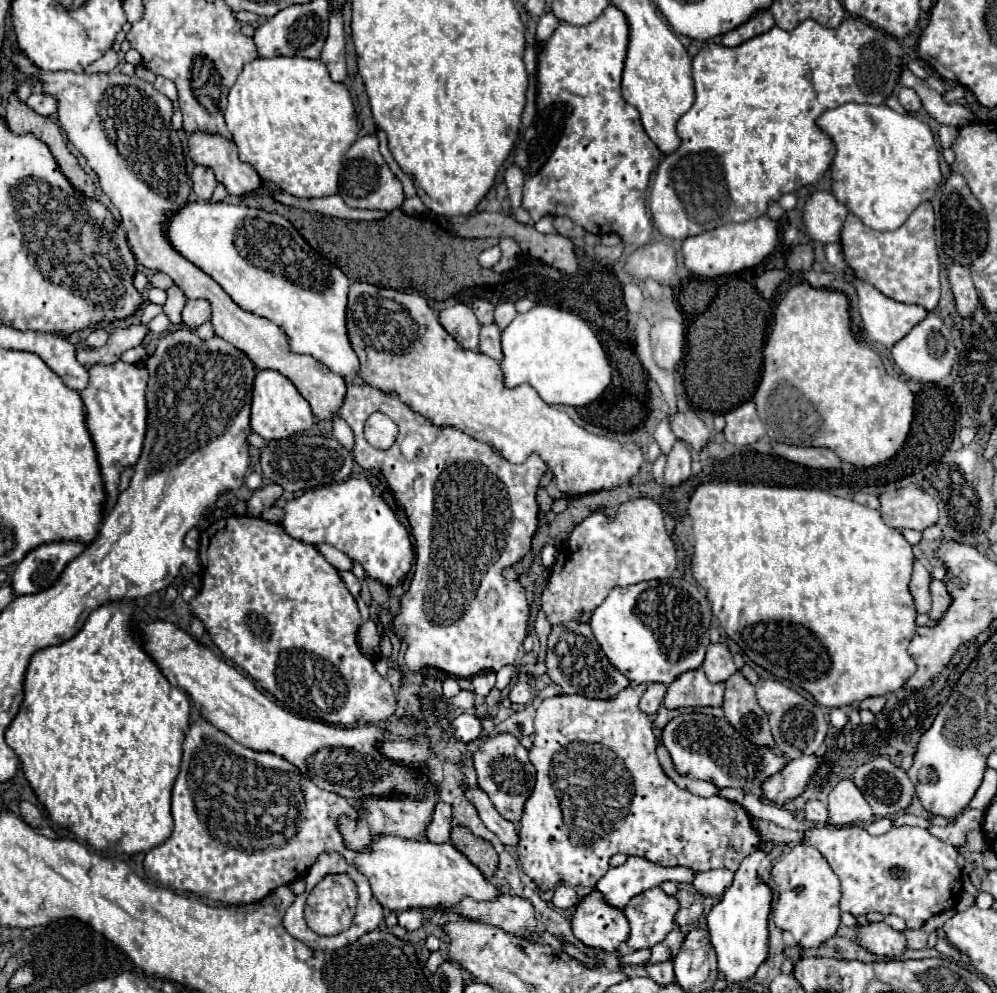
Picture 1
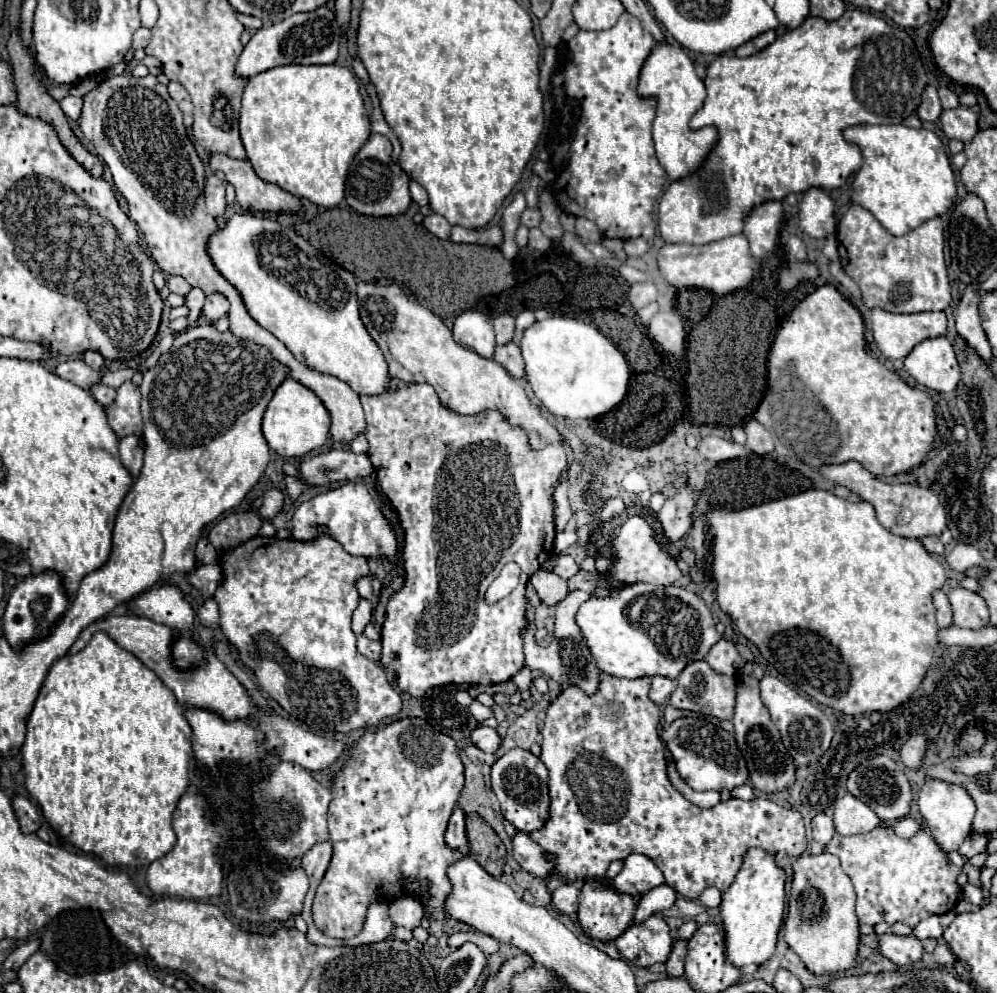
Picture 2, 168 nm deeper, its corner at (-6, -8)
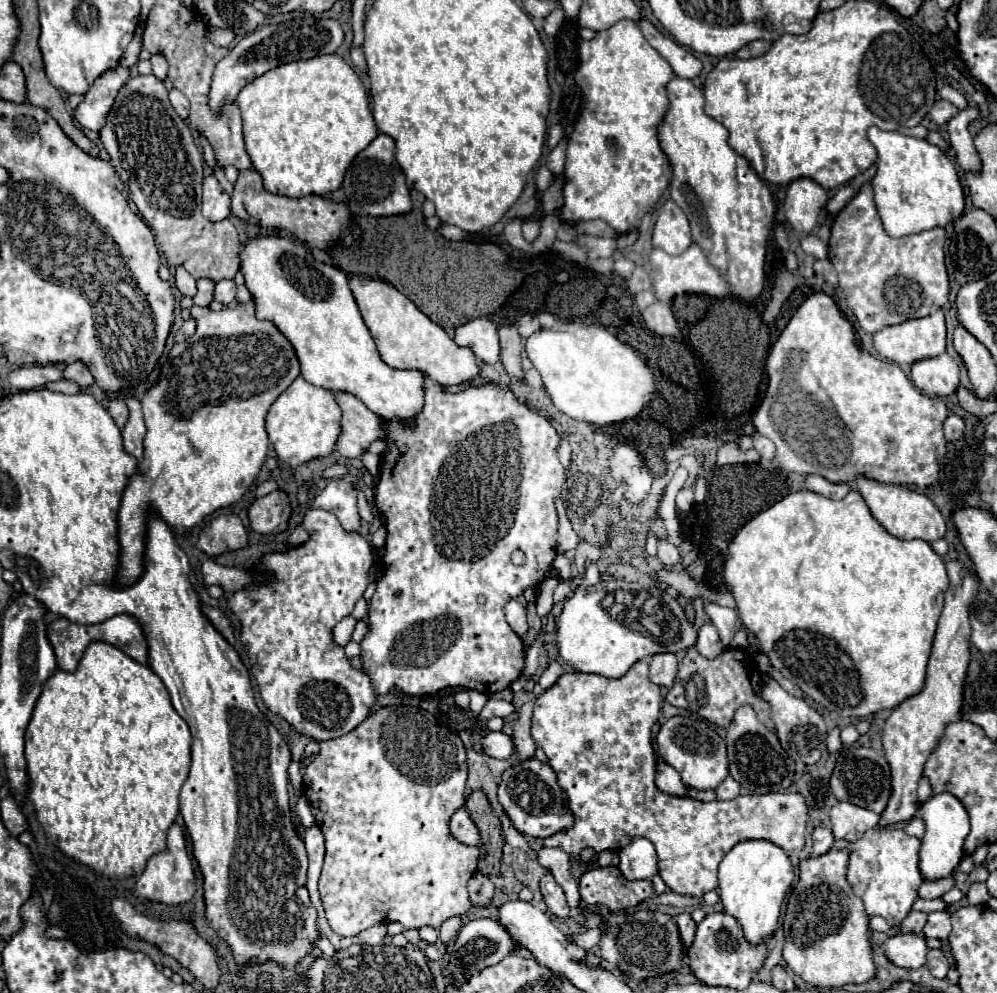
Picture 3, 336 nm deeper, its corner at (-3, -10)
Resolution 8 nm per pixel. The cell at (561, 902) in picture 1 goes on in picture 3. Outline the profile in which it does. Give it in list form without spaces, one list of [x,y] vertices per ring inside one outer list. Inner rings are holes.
[[[545,874],[541,878],[541,894],[543,894],[543,900],[545,900],[547,908],[555,916],[565,918],[569,914],[569,906],[567,906],[567,900],[565,900],[565,892],[563,892],[563,888],[559,888],[559,884],[555,884],[555,880],[553,880],[551,874]]]

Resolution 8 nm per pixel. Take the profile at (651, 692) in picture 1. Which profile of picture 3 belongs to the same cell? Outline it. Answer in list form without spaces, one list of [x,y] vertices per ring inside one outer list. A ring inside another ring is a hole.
[[[653,656],[649,662],[649,680],[661,688],[671,688],[677,666],[677,656]]]

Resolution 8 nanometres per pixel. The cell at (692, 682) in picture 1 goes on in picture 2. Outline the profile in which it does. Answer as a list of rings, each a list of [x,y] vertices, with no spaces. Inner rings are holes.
[[[704,660],[690,662],[690,666],[686,666],[686,670],[682,670],[682,674],[676,678],[676,690],[670,694],[668,704],[676,708],[716,716],[720,720],[730,720],[736,704],[736,684],[738,684],[736,676],[718,674]]]

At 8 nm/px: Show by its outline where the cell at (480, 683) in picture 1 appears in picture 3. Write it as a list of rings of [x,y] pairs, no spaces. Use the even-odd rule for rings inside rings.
[[[469,690],[469,696],[471,696],[471,712],[479,714],[487,702],[487,696],[483,692],[477,692],[477,690]]]

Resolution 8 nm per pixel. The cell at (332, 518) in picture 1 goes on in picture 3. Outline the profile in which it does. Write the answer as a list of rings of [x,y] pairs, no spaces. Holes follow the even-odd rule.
[[[331,480],[313,500],[311,508],[321,508],[333,512],[345,532],[361,530],[361,516],[357,512],[357,490],[345,480]]]

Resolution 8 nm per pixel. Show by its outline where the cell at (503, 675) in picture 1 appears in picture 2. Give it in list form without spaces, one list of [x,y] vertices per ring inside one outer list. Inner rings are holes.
[[[574,590],[570,592],[560,604],[558,604],[558,610],[556,610],[556,626],[554,626],[554,642],[550,642],[548,646],[540,646],[536,640],[534,640],[534,622],[526,620],[526,626],[522,630],[522,640],[524,640],[524,656],[526,656],[526,666],[530,670],[540,670],[544,676],[556,680],[562,688],[568,688],[572,684],[580,686],[584,692],[592,694],[596,692],[598,688],[598,682],[600,682],[600,670],[588,650],[588,646],[584,644],[582,640],[582,634],[576,626],[576,612],[580,608],[582,602],[586,602],[590,598],[588,592],[582,592],[582,590]]]

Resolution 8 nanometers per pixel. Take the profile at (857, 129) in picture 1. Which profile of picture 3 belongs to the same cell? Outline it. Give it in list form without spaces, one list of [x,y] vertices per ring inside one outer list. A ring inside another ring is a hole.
[[[877,126],[867,132],[877,150],[877,172],[871,178],[873,200],[889,236],[901,238],[945,226],[963,214],[965,198],[953,162],[931,142],[899,132],[885,132]]]

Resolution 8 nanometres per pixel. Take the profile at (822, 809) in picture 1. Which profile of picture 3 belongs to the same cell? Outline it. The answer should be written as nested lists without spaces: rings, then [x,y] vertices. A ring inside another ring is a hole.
[[[817,826],[813,828],[813,854],[821,856],[831,850],[833,846],[833,832],[827,826]]]

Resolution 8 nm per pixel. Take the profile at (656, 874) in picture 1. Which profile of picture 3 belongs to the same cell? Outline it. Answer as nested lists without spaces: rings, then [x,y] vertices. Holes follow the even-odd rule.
[[[633,840],[619,852],[619,870],[627,880],[651,880],[657,874],[657,856],[649,840]]]

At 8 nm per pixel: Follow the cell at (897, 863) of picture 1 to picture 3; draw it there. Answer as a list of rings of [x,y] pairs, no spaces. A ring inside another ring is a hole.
[[[875,826],[867,830],[859,840],[835,840],[833,848],[849,852],[847,882],[853,892],[863,900],[869,916],[881,916],[891,926],[899,926],[911,912],[911,906],[919,898],[917,890],[923,884],[919,870],[921,840],[907,836],[899,826]]]

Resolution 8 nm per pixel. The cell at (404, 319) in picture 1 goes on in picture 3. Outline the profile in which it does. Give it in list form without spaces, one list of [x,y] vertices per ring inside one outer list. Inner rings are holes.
[[[353,276],[349,286],[357,300],[359,312],[371,330],[381,360],[387,366],[395,370],[419,370],[425,374],[425,378],[431,378],[441,386],[457,386],[463,382],[473,382],[481,376],[481,368],[473,350],[457,346],[441,326],[431,322],[407,296],[403,296],[391,284],[369,276]]]

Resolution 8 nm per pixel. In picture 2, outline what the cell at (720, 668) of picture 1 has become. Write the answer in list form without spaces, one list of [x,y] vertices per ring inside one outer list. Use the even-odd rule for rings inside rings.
[[[718,640],[706,654],[706,662],[710,664],[712,670],[720,674],[740,674],[744,668],[744,662],[736,650],[736,646],[728,640]]]

